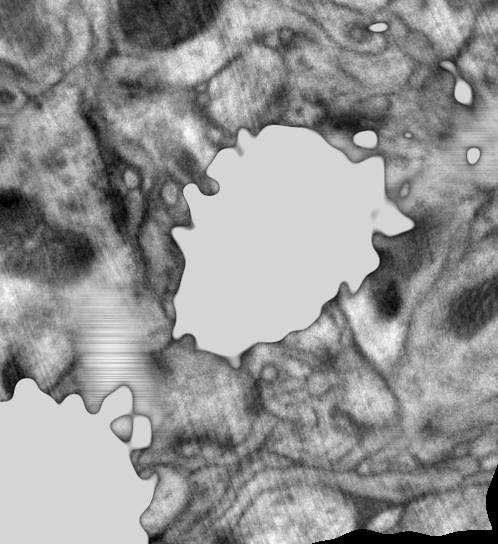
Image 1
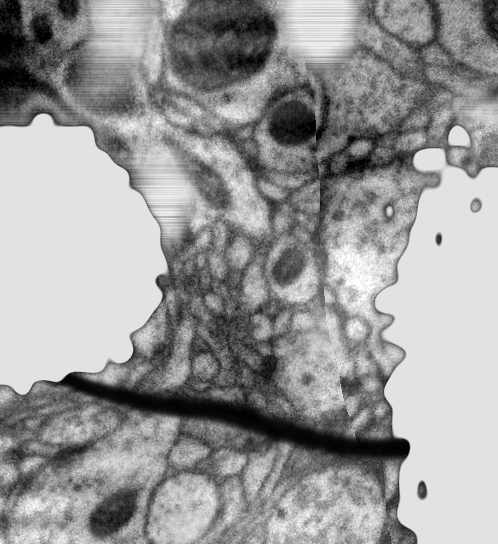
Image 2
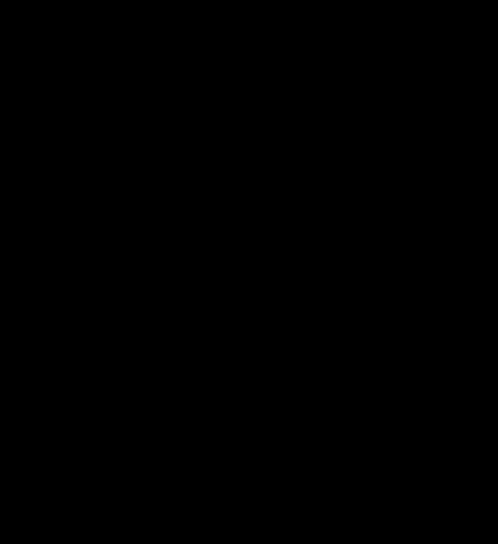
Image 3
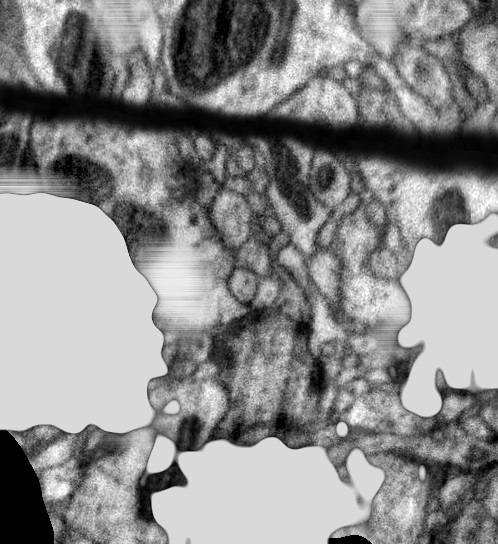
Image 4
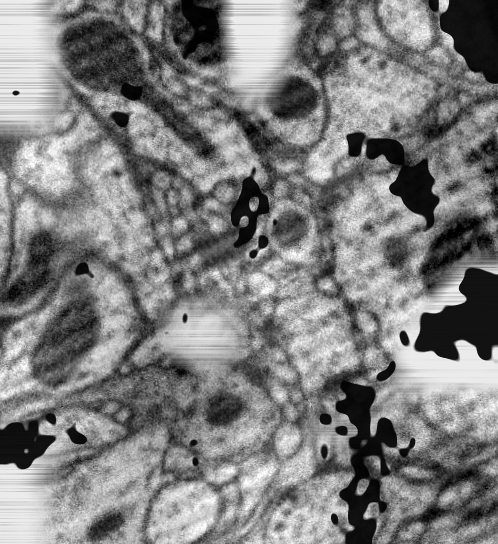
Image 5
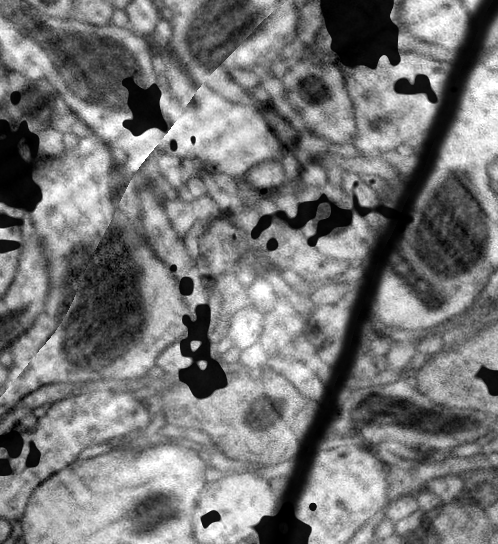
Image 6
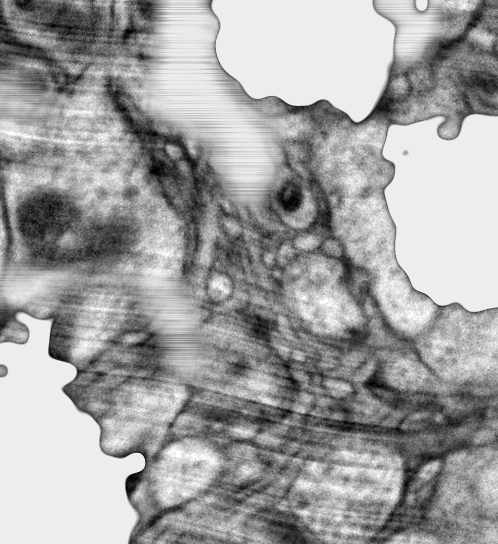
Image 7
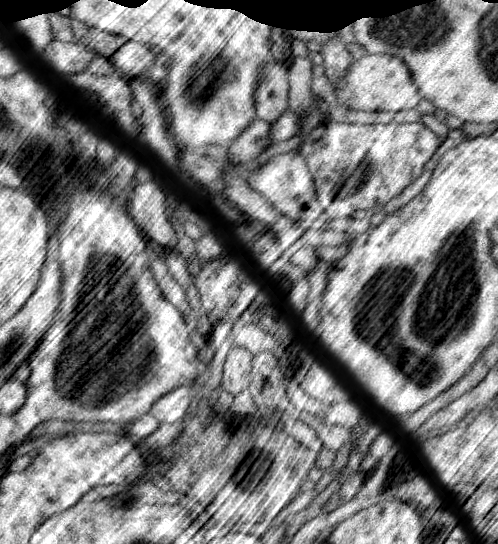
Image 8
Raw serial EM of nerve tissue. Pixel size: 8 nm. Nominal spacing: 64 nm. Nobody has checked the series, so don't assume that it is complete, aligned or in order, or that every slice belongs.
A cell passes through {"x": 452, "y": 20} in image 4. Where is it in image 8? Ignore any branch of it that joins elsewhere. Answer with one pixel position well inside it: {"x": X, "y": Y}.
{"x": 377, "y": 84}

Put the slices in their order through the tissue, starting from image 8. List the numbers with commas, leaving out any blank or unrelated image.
8, 6, 5, 2, 7, 1, 4

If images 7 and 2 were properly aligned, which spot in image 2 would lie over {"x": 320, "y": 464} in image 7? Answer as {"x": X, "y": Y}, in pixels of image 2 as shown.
{"x": 295, "y": 500}

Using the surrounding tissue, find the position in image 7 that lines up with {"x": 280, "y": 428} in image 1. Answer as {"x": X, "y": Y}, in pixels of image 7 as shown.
{"x": 320, "y": 403}

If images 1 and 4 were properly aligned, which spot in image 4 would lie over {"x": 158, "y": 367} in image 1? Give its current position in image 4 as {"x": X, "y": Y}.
{"x": 219, "y": 351}

